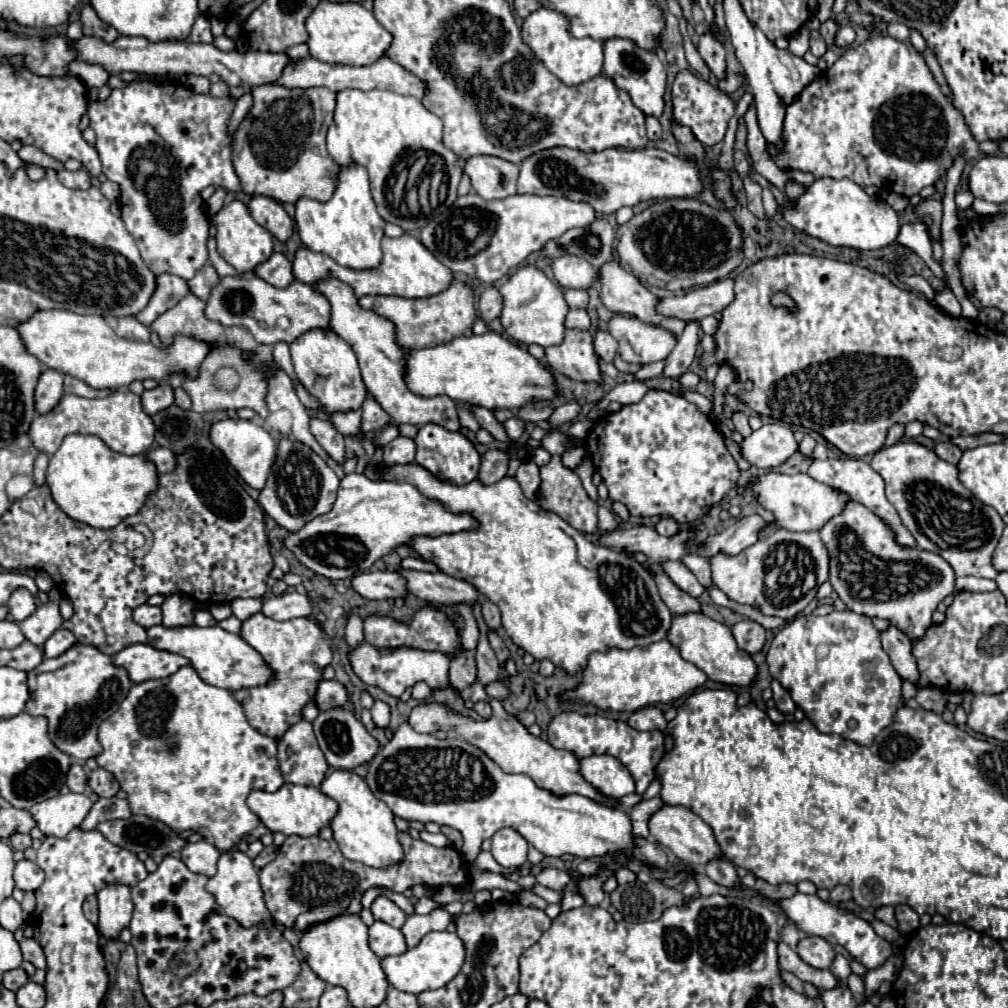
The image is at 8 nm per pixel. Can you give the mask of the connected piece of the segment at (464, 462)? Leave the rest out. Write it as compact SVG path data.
M425 424L419 428L419 434L415 436L417 444L417 464L427 468L431 474L435 474L441 480L447 480L451 484L467 484L477 478L479 474L479 452L475 446L461 434L445 430L439 424Z

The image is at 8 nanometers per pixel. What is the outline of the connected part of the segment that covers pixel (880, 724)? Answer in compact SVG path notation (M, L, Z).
M833 610L827 616L807 614L793 618L773 638L767 652L767 664L771 676L789 690L793 702L803 708L805 716L817 726L819 732L839 734L863 746L869 746L879 730L893 722L895 710L903 704L901 676L895 672L891 660L881 648L879 630L871 624L871 618L863 614Z

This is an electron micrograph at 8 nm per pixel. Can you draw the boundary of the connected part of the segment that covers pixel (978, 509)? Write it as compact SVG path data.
M897 442L873 454L871 468L885 480L887 500L895 506L901 524L923 550L941 554L957 576L995 578L991 554L1005 528L1001 516L979 502L957 478L957 466L941 460L919 442Z

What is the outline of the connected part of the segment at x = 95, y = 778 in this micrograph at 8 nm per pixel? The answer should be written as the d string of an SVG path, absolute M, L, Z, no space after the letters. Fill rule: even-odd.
M97 768L97 770L93 770L89 774L89 786L91 786L91 790L95 794L99 794L103 798L111 798L111 796L115 796L119 792L119 782L105 768Z

